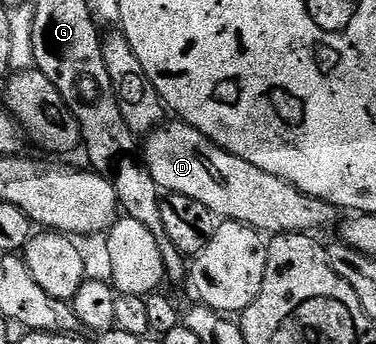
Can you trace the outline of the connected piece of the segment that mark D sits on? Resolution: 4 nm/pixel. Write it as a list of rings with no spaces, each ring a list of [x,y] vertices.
[[[178,119],[172,121],[172,125],[164,123],[146,134],[141,145],[141,160],[164,194],[189,195],[189,199],[209,207],[216,218],[240,221],[264,235],[311,233],[326,225],[340,224],[341,210],[337,206],[313,199],[277,179],[277,175],[269,175],[269,171],[261,171],[261,167],[226,153],[192,125]]]

